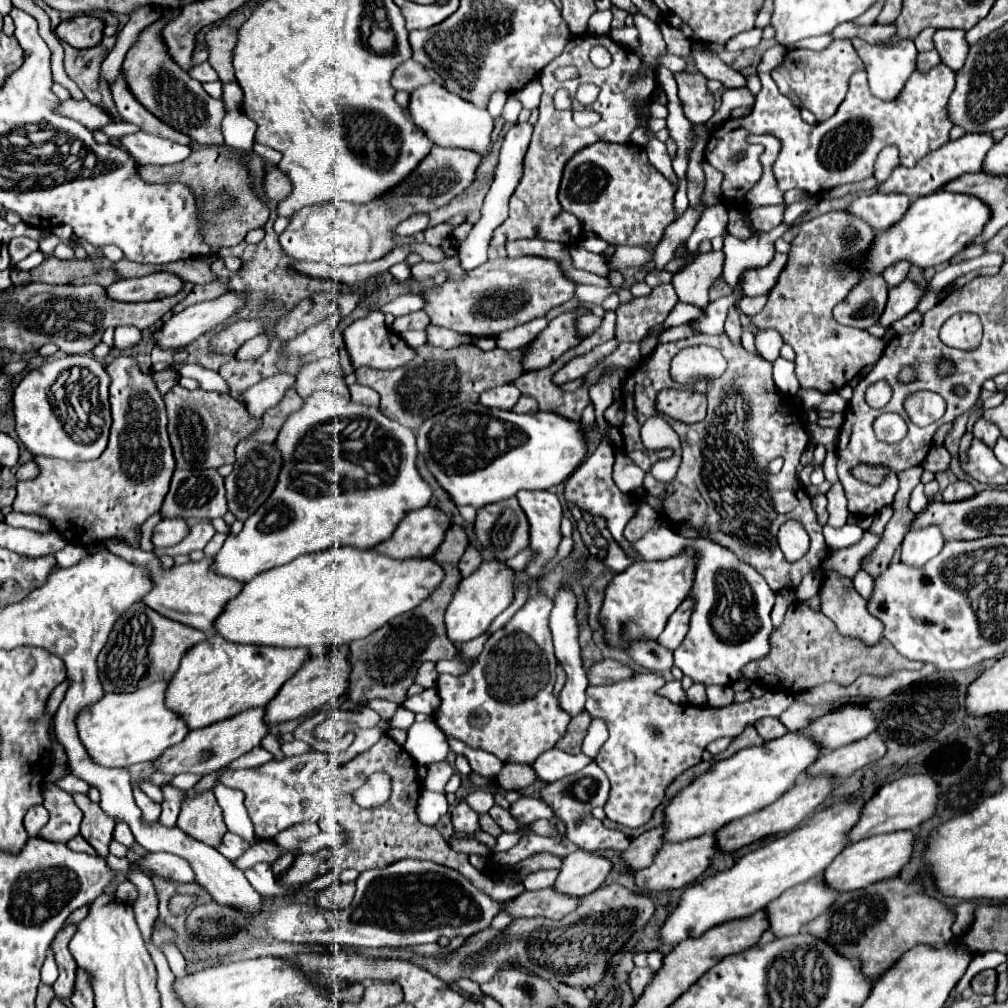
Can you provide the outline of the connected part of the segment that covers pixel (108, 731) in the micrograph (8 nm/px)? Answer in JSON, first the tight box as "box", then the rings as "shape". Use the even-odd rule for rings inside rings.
{"box":[78,681,190,767],"shape":[[[156,681],[134,693],[106,693],[98,703],[78,715],[78,735],[98,765],[128,767],[142,761],[154,761],[188,735],[190,727],[164,703],[166,687],[166,681]]]}

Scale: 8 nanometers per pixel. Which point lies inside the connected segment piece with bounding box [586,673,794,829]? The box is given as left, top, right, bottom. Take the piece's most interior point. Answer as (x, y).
(652, 741)

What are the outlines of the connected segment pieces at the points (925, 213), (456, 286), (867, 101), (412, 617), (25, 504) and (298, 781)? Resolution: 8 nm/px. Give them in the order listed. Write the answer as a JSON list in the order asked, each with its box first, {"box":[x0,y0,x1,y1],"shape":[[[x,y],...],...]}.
[{"box":[866,191,990,273],"shape":[[[936,191],[932,195],[920,197],[910,205],[900,223],[876,235],[876,241],[866,257],[866,267],[870,273],[882,273],[884,267],[900,259],[908,259],[910,263],[924,269],[948,263],[952,255],[962,251],[982,233],[984,225],[990,221],[990,215],[990,207],[972,195]]]},{"box":[422,255,576,337],"shape":[[[524,255],[516,259],[498,257],[498,259],[488,259],[486,263],[482,263],[480,267],[472,271],[466,271],[464,279],[458,279],[458,281],[448,279],[442,285],[424,289],[422,297],[426,305],[422,311],[426,311],[426,315],[430,317],[430,323],[436,327],[446,327],[470,337],[496,337],[502,331],[524,325],[536,317],[544,317],[552,307],[558,307],[570,301],[574,297],[574,291],[576,291],[576,283],[570,281],[566,273],[562,271],[562,267],[552,259],[542,259],[534,255]]]},{"box":[704,45,954,197],"shape":[[[776,45],[772,49],[768,49],[764,55],[762,55],[762,61],[758,63],[756,71],[758,71],[758,77],[762,84],[761,91],[756,95],[756,103],[752,107],[752,113],[746,115],[746,117],[740,117],[740,119],[728,119],[724,121],[720,127],[716,127],[712,133],[710,133],[710,139],[708,139],[708,145],[706,145],[706,153],[704,153],[704,159],[718,171],[724,173],[724,181],[722,181],[722,195],[724,197],[742,197],[762,175],[762,165],[758,161],[758,157],[746,157],[744,161],[732,161],[732,155],[734,153],[740,153],[748,143],[746,143],[746,137],[750,133],[772,133],[776,135],[780,141],[782,141],[782,151],[778,155],[778,159],[774,161],[772,165],[772,171],[774,171],[774,177],[778,181],[778,189],[780,191],[788,191],[788,189],[802,189],[806,193],[824,193],[824,191],[830,191],[832,187],[836,185],[844,185],[844,183],[856,183],[856,181],[864,181],[868,177],[874,175],[874,161],[878,157],[878,153],[888,147],[888,145],[896,145],[898,147],[898,153],[900,153],[900,165],[904,167],[914,167],[924,155],[928,155],[930,151],[936,151],[938,147],[942,147],[944,143],[948,143],[948,133],[952,129],[952,123],[946,115],[946,103],[948,103],[948,97],[950,93],[954,91],[954,71],[940,63],[936,65],[934,69],[930,69],[928,73],[920,73],[920,71],[914,71],[906,85],[902,87],[902,91],[898,93],[898,97],[894,97],[892,101],[882,101],[878,97],[874,97],[870,93],[870,87],[868,87],[868,75],[866,75],[866,69],[860,69],[856,71],[852,77],[850,77],[850,89],[848,89],[848,95],[846,99],[842,101],[842,105],[838,107],[836,115],[830,117],[828,121],[824,123],[814,123],[814,125],[808,125],[802,121],[800,117],[800,109],[794,107],[790,103],[790,99],[780,95],[779,89],[772,81],[770,73],[774,67],[778,67],[782,61],[784,61],[784,55],[786,55],[786,49]]]},{"box":[348,525,468,705],"shape":[[[452,525],[450,531],[446,531],[446,539],[442,547],[434,553],[434,559],[442,563],[446,571],[446,579],[442,581],[442,587],[430,595],[430,599],[422,601],[418,609],[408,611],[406,615],[400,615],[368,635],[366,639],[358,639],[350,643],[350,653],[354,659],[352,667],[352,677],[350,677],[350,689],[348,689],[348,699],[358,701],[358,699],[388,699],[398,705],[404,703],[406,691],[412,685],[418,667],[424,661],[440,661],[440,659],[452,659],[458,649],[456,645],[448,639],[446,627],[444,627],[444,611],[448,603],[452,601],[454,591],[458,589],[458,583],[462,581],[462,575],[458,571],[458,561],[464,555],[468,547],[468,537],[460,525]]]},{"box":[14,355,176,545],"shape":[[[130,355],[116,357],[108,367],[112,429],[106,451],[98,461],[62,461],[52,457],[34,457],[40,473],[32,481],[16,485],[14,511],[38,513],[54,521],[54,529],[66,535],[70,543],[98,545],[104,539],[124,539],[128,545],[140,545],[140,525],[160,509],[172,473],[176,469],[172,447],[166,433],[166,405],[152,375],[140,371]]]},{"box":[222,727,382,839],"shape":[[[378,727],[360,729],[360,731],[356,731],[356,741],[338,755],[308,751],[304,755],[286,757],[282,761],[270,761],[270,763],[254,767],[254,769],[230,769],[222,775],[222,783],[226,783],[226,787],[240,789],[246,793],[246,807],[248,807],[248,813],[256,827],[256,835],[260,839],[272,839],[280,831],[310,819],[310,797],[312,797],[310,791],[314,789],[312,773],[316,773],[328,761],[328,771],[332,771],[332,781],[334,781],[334,775],[340,769],[340,765],[348,763],[354,755],[368,751],[380,737],[382,737],[382,731]]]}]

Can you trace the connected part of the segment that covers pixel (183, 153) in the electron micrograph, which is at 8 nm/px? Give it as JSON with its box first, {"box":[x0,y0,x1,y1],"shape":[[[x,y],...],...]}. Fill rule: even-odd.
{"box":[122,131,190,165],"shape":[[[144,131],[122,137],[122,145],[140,165],[168,165],[178,163],[190,155],[190,149],[186,145],[178,145],[174,141]]]}

